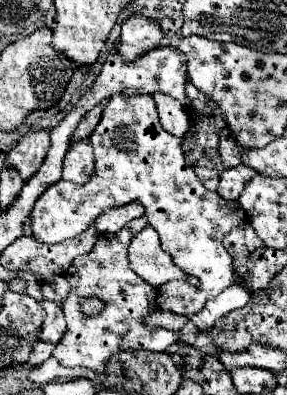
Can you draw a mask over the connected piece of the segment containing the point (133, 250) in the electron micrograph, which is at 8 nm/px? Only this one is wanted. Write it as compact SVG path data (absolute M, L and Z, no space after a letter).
M146 225L140 233L136 233L128 245L128 261L130 261L130 269L142 277L146 283L150 283L154 289L162 287L168 281L174 279L186 279L190 281L190 277L186 277L186 273L182 273L182 269L178 269L172 261L160 263L160 271L158 271L158 249L160 247L160 239L158 233Z

